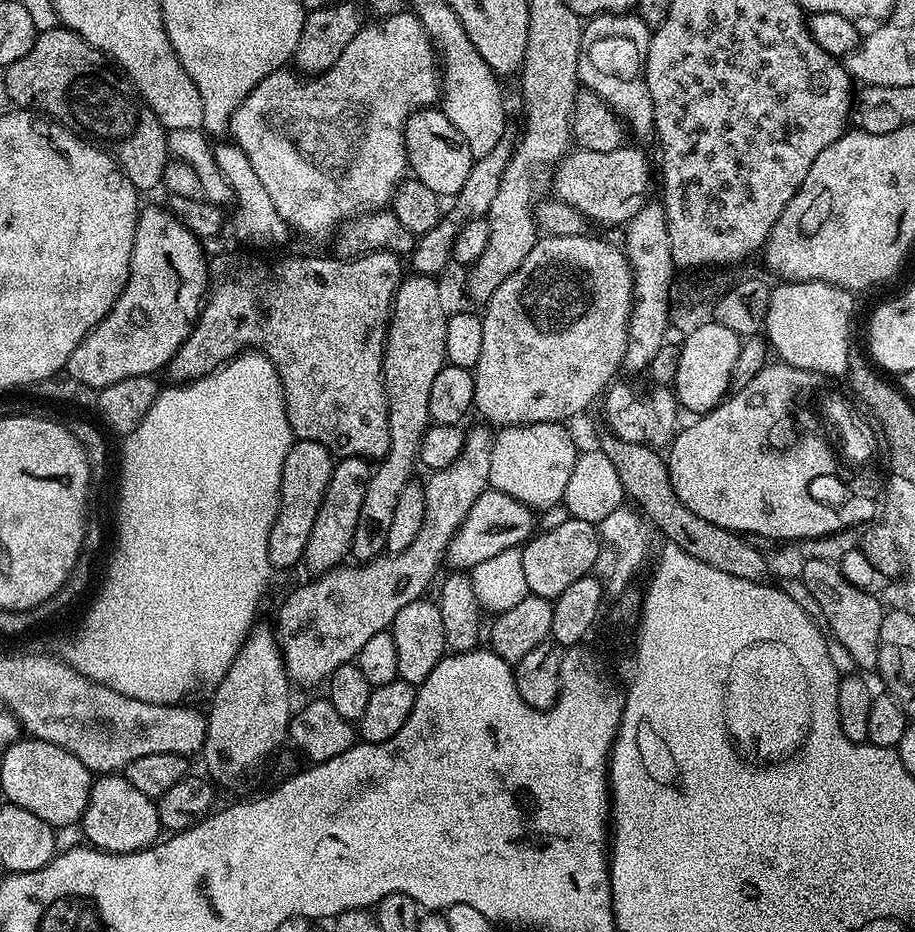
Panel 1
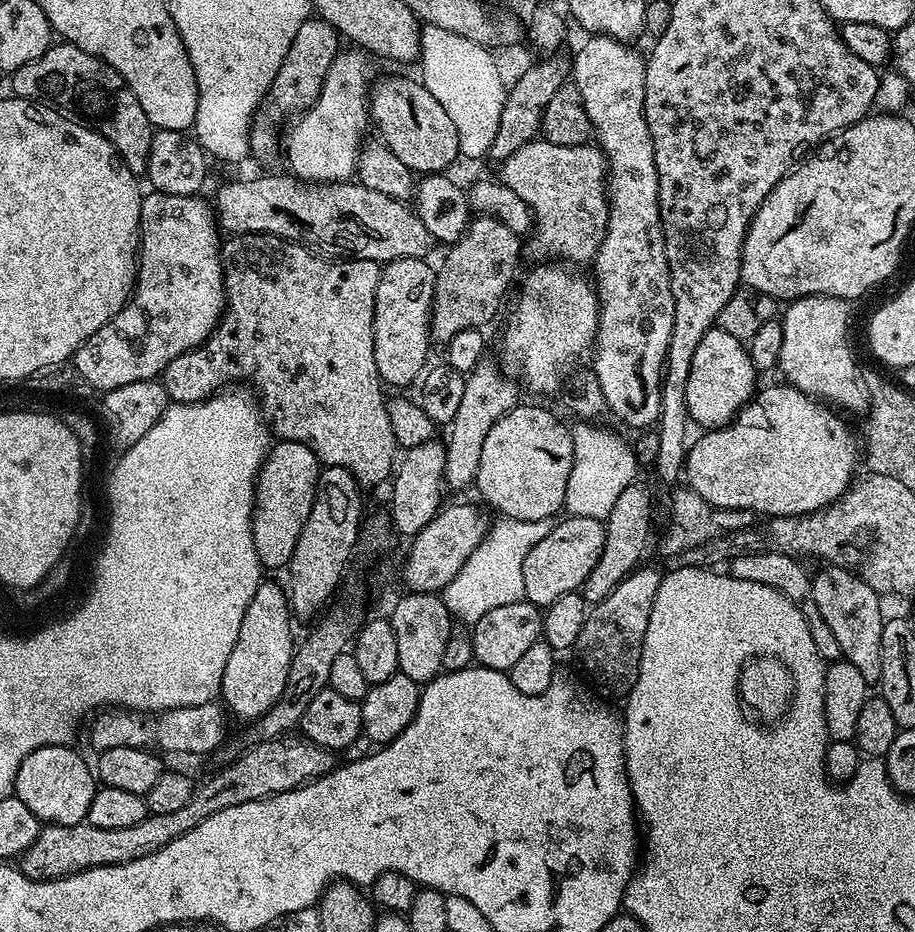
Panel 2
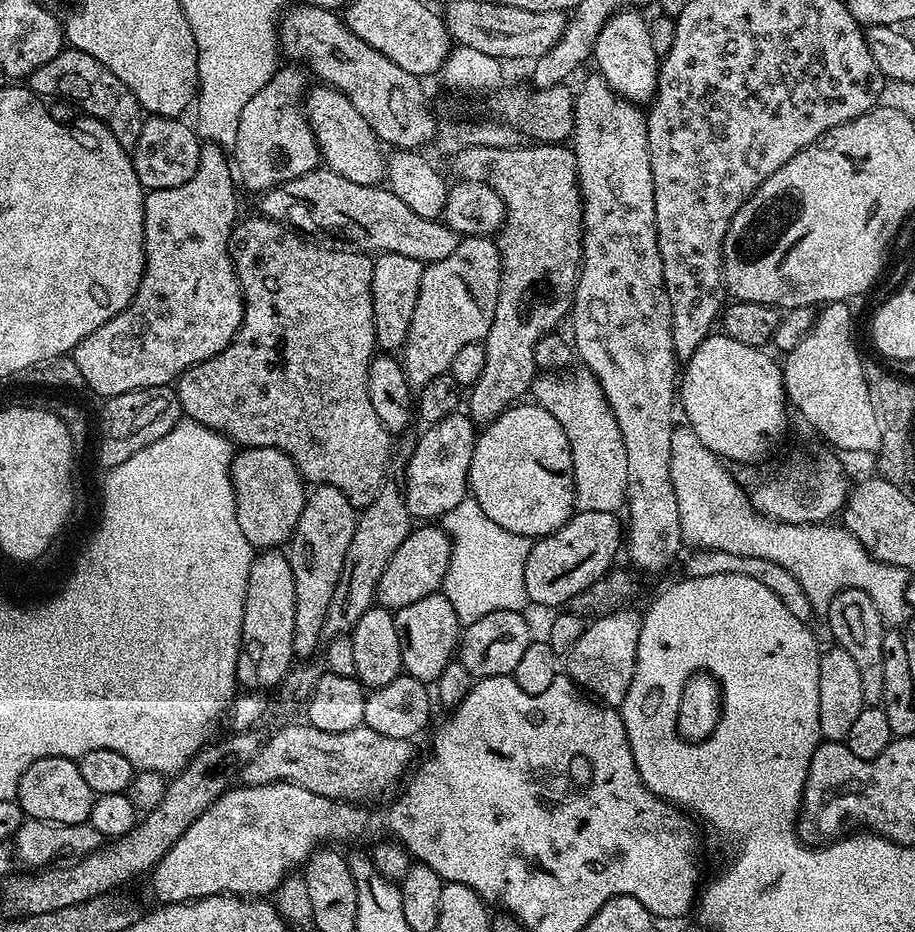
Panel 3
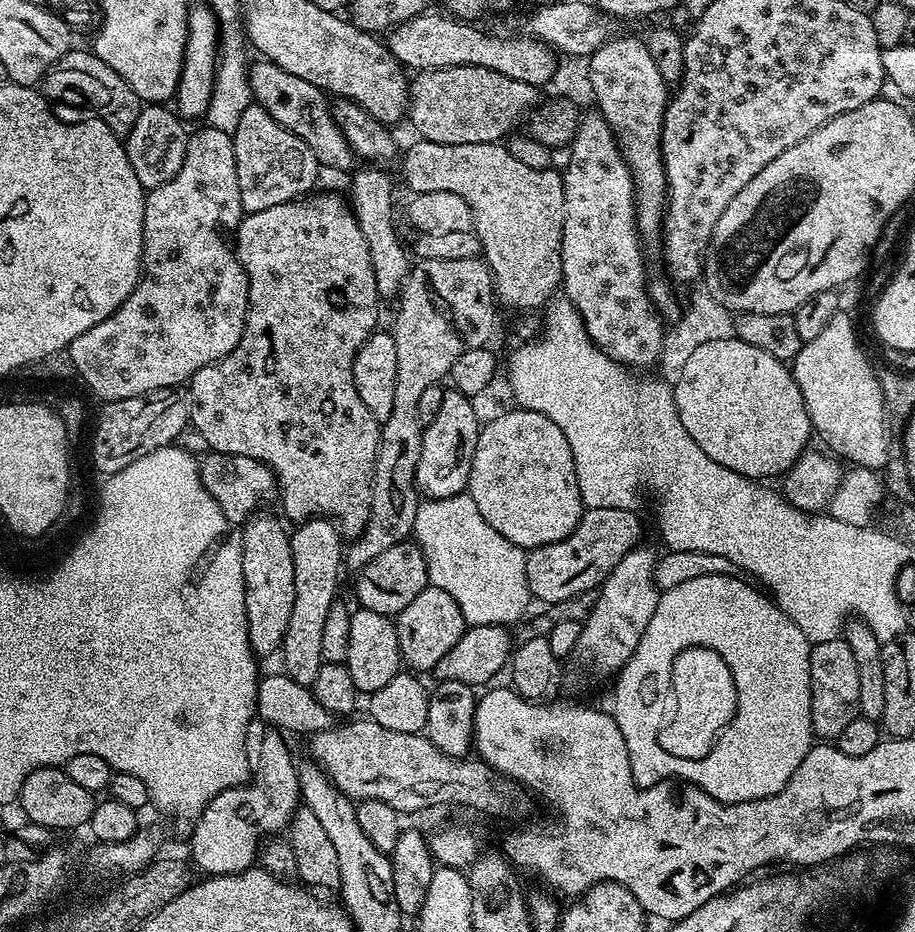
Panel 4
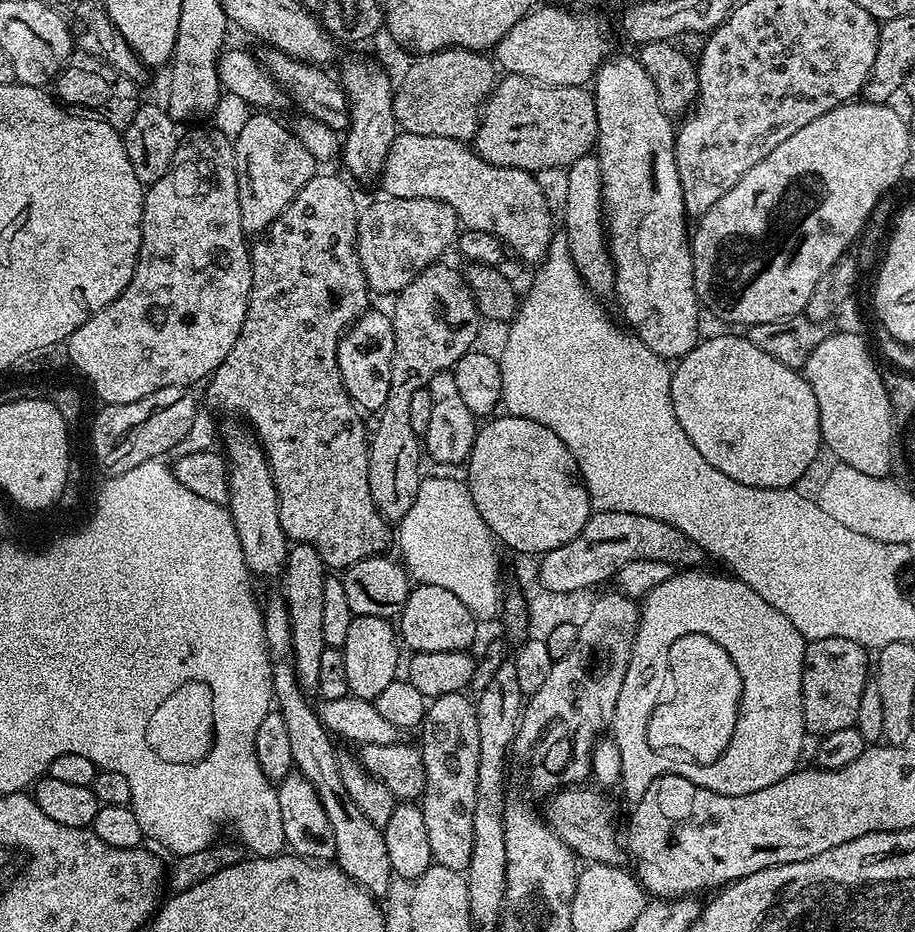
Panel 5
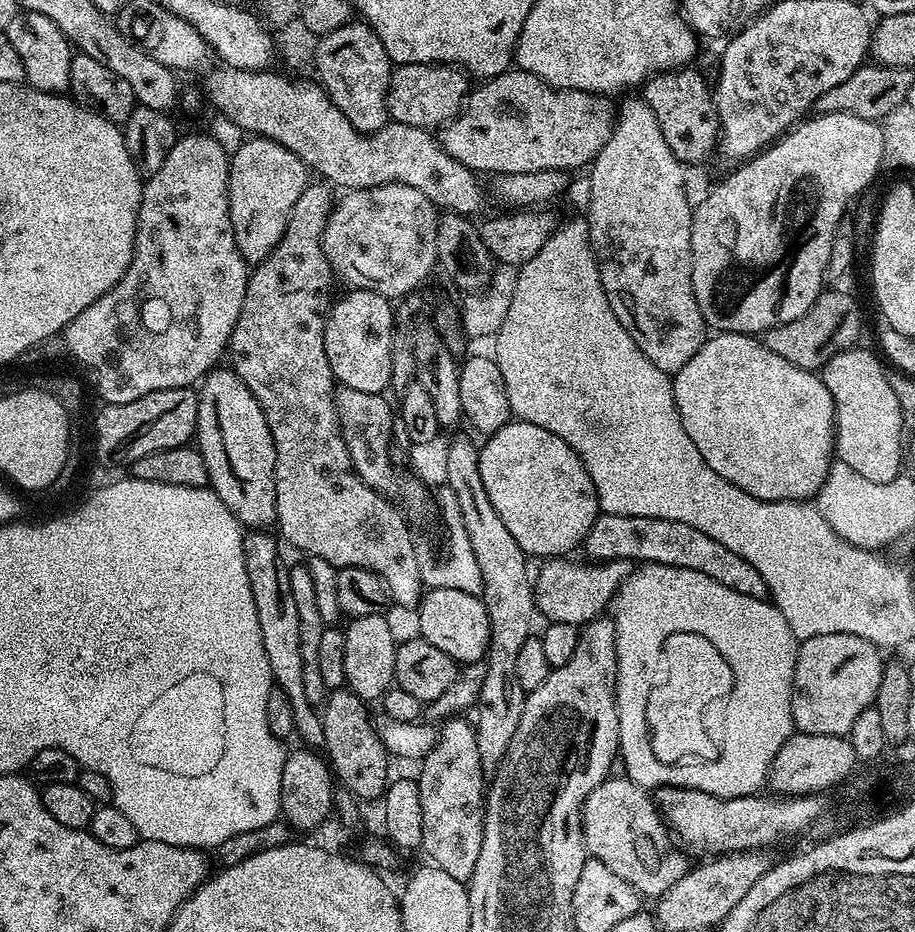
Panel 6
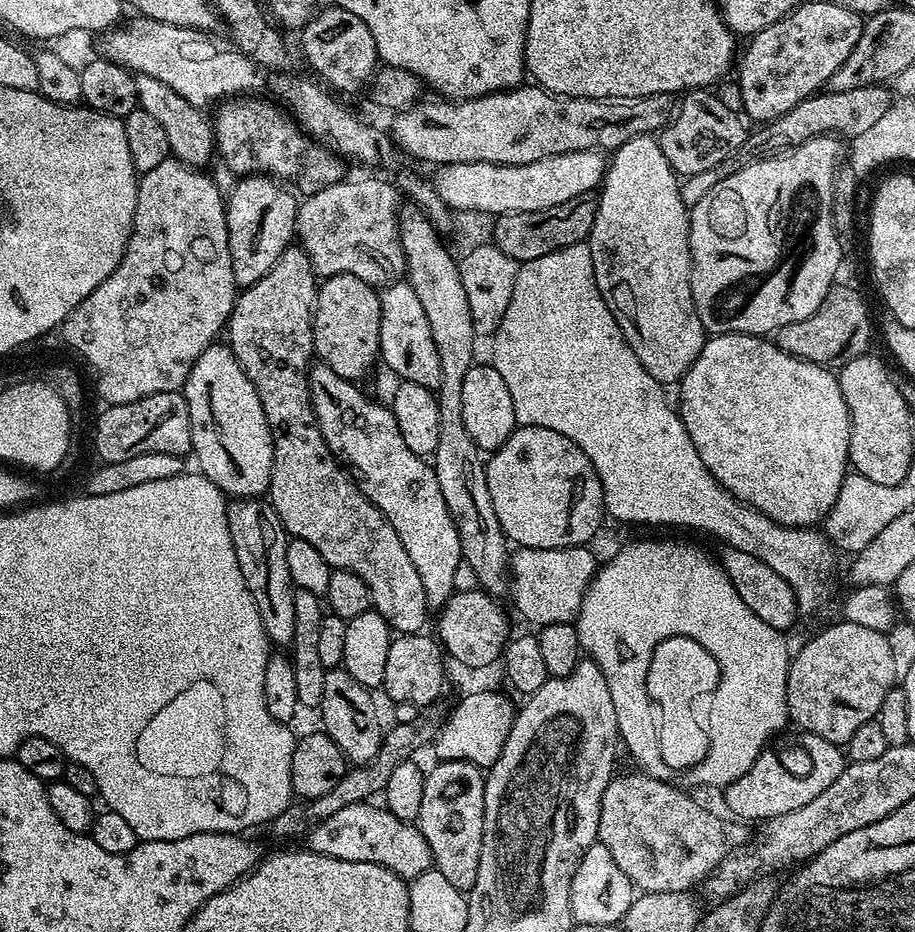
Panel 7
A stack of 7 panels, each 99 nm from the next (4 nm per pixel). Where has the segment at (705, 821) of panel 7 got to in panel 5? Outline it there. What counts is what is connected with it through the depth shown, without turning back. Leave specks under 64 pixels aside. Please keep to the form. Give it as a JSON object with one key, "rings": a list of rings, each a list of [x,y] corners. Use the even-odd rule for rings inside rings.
{"rings":[[[589,786],[570,787],[552,793],[542,804],[542,815],[581,861],[593,864],[619,865],[622,840],[616,837],[616,812],[603,791]],[[596,791],[596,792],[595,792]],[[604,795],[604,796],[603,796]]]}

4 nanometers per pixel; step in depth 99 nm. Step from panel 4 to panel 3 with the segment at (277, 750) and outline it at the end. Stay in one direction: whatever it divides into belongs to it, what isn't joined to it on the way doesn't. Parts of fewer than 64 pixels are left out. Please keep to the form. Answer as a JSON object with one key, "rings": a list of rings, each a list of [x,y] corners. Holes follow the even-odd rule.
{"rings":[[[283,782],[279,784],[249,784],[247,786],[236,786],[227,792],[223,792],[223,794],[216,800],[214,803],[210,805],[206,809],[205,812],[201,816],[197,818],[197,820],[192,823],[192,825],[186,829],[186,831],[182,834],[182,838],[178,838],[178,842],[174,842],[174,846],[170,846],[170,850],[164,857],[162,857],[158,863],[156,863],[156,867],[153,868],[150,872],[150,878],[152,878],[152,892],[157,896],[159,903],[161,905],[165,904],[182,904],[186,900],[201,900],[202,898],[206,898],[207,896],[243,896],[245,898],[268,898],[275,893],[276,889],[280,887],[280,883],[286,879],[286,877],[292,873],[295,873],[297,869],[299,869],[305,862],[307,862],[308,857],[312,855],[313,852],[317,851],[321,846],[327,845],[329,842],[336,842],[332,840],[356,840],[360,835],[363,834],[364,831],[368,828],[368,816],[363,812],[363,807],[357,806],[352,802],[337,802],[331,800],[330,798],[326,798],[322,794],[314,794],[310,790],[306,790],[302,786],[298,786],[297,784],[285,784]]]}

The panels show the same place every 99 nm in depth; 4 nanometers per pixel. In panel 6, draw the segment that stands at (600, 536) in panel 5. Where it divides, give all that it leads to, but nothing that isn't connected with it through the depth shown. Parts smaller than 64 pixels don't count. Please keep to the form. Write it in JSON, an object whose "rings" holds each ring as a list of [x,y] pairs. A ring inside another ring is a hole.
{"rings":[[[605,512],[596,517],[590,534],[584,540],[583,551],[588,551],[593,561],[603,562],[614,559],[628,559],[633,562],[665,564],[686,570],[698,570],[714,582],[722,582],[722,586],[730,586],[730,590],[738,590],[738,594],[746,594],[750,598],[765,599],[768,587],[762,580],[762,574],[742,558],[742,554],[734,554],[722,546],[722,542],[714,542],[702,530],[694,530],[694,526],[686,526],[686,522],[670,522],[670,518],[638,518]]]}

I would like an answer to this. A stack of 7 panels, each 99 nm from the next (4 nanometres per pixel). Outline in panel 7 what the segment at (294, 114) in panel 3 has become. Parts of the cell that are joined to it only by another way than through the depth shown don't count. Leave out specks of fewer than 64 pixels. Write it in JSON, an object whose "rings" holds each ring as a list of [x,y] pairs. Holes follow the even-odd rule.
{"rings":[[[264,174],[241,175],[226,196],[226,226],[230,242],[230,262],[241,289],[266,278],[296,236],[298,196],[291,187]],[[292,192],[293,193],[292,193]],[[296,195],[296,196],[295,196]]]}

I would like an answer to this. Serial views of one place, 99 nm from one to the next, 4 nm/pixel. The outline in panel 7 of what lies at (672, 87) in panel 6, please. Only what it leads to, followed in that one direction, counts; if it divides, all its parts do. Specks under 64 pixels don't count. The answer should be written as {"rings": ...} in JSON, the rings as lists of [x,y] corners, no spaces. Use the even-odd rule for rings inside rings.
{"rings":[[[692,90],[679,101],[674,115],[667,126],[659,133],[658,139],[662,154],[666,154],[666,162],[676,172],[677,177],[687,178],[694,174],[702,174],[702,170],[710,170],[722,162],[730,154],[734,154],[746,139],[745,121],[728,104],[723,104],[712,90]]]}

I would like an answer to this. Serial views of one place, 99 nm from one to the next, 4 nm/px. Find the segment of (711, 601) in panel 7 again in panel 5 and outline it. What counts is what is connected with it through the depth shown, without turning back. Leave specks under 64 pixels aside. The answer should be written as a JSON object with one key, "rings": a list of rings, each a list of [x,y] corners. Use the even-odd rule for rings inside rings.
{"rings":[[[680,570],[643,597],[640,625],[636,631],[636,641],[630,654],[630,666],[626,670],[626,678],[622,678],[622,690],[616,699],[616,709],[610,729],[611,739],[615,740],[620,755],[619,787],[624,788],[625,794],[632,798],[639,798],[642,794],[646,794],[646,790],[650,790],[650,786],[658,777],[669,774],[686,778],[690,782],[694,782],[706,790],[714,790],[718,794],[727,796],[754,794],[754,790],[774,786],[774,782],[797,771],[798,765],[801,763],[801,761],[799,762],[800,751],[804,748],[804,736],[806,737],[804,715],[802,714],[805,638],[802,634],[798,634],[798,630],[794,630],[794,626],[788,621],[786,614],[774,610],[774,606],[770,606],[770,602],[766,602],[766,598],[754,594],[754,590],[750,590],[750,586],[746,586],[742,581],[728,574],[716,574],[716,622],[710,630],[710,578],[712,575],[713,573],[708,570]],[[686,634],[708,635],[714,640],[719,640],[741,674],[740,709],[733,737],[730,738],[729,745],[726,746],[721,757],[710,765],[685,762],[680,758],[667,760],[669,757],[663,751],[652,749],[650,742],[647,741],[647,724],[658,703],[656,676],[664,678],[669,675],[667,656],[670,654],[670,646]]]}

